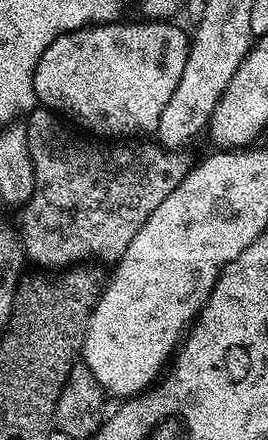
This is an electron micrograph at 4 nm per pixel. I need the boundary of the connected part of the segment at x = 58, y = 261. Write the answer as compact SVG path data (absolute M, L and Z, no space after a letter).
M37 106L27 113L26 123L28 125L28 145L30 146L30 158L34 162L34 194L29 198L27 204L24 205L19 213L20 224L18 220L18 231L20 241L24 244L24 254L29 261L36 263L35 267L40 270L63 270L73 266L83 265L85 262L100 262L96 260L112 260L119 261L124 255L126 246L130 246L130 242L134 238L134 234L138 234L138 230L142 230L142 226L150 218L150 214L154 214L154 210L158 210L158 206L162 206L162 202L169 194L174 191L188 175L190 171L190 163L188 160L176 150L169 150L159 143L152 144L134 144L138 142L100 142L104 144L95 144L95 139L83 140L80 136L71 136L63 119L54 111L49 111L43 106Z

